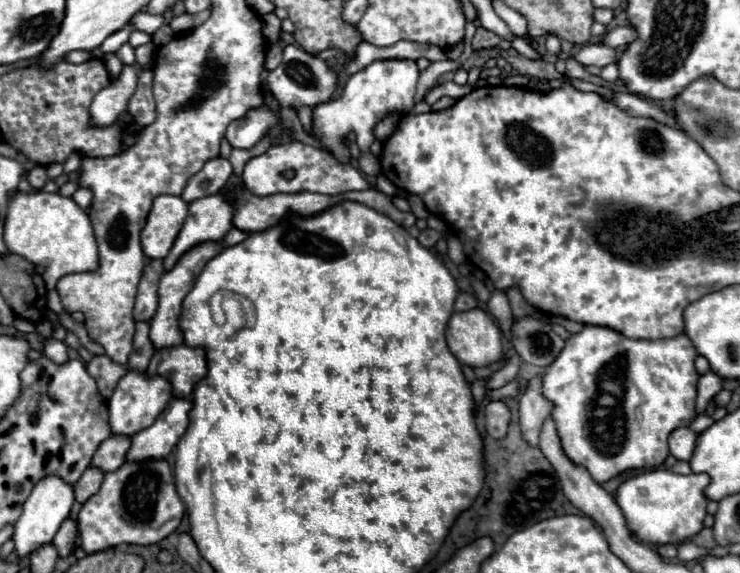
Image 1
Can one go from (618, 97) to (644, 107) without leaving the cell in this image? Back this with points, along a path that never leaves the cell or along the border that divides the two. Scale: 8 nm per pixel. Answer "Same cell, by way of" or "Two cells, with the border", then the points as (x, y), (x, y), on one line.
Same cell, by way of (631, 99)

